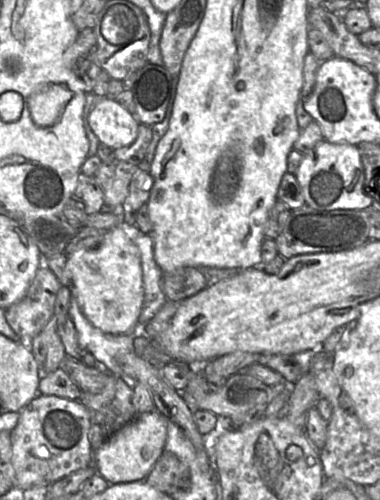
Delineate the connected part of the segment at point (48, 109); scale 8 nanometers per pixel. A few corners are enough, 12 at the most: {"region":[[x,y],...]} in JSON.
{"region":[[48,84],[29,99],[33,122],[58,122],[71,92]]}

